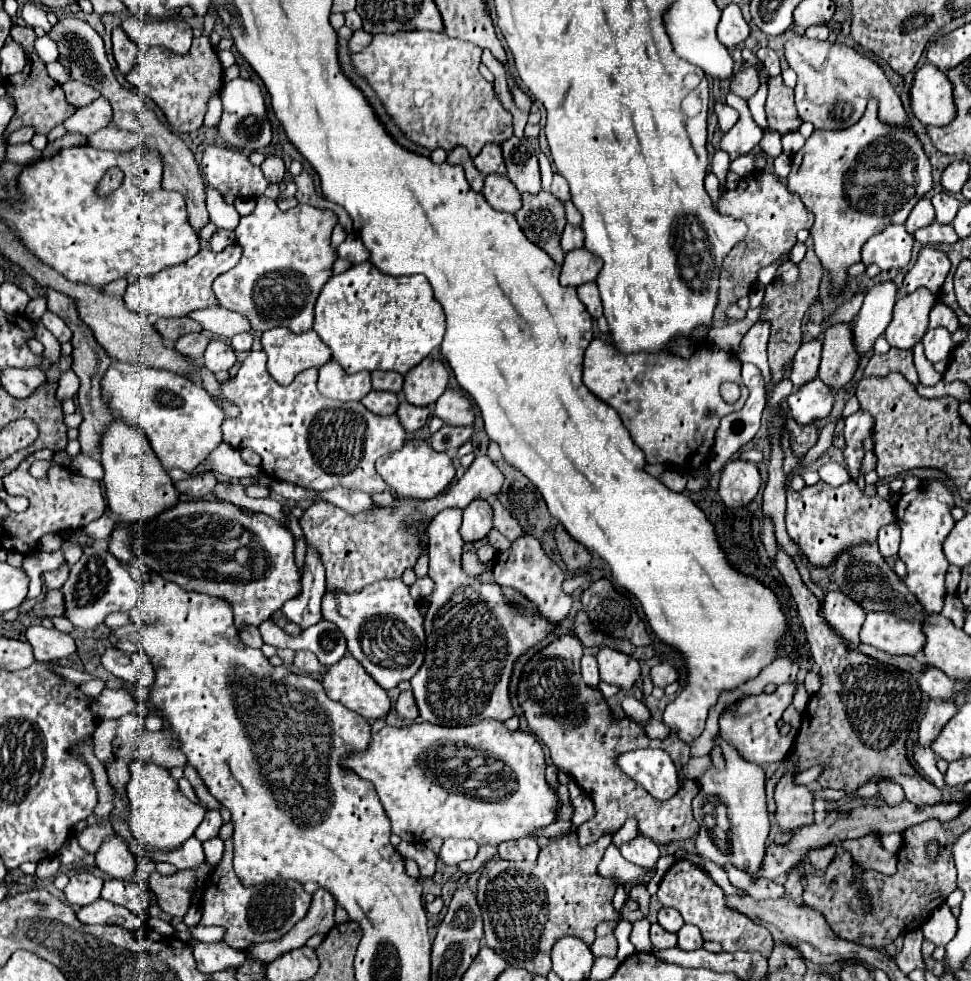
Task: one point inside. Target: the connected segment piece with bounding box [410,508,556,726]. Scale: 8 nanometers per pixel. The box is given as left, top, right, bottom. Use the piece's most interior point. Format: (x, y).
(473, 636)

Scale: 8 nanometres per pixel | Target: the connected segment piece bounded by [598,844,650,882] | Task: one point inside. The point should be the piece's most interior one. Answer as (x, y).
(612, 864)

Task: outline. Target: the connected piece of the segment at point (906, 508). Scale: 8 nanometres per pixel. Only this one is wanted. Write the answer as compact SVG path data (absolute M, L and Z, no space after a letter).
M930 480L918 490L902 494L894 508L896 508L896 522L902 528L898 558L906 564L906 576L902 578L902 582L922 604L924 612L942 612L946 596L944 576L950 566L942 552L942 544L948 532L954 528L954 518L950 514L954 508L954 496L944 482Z

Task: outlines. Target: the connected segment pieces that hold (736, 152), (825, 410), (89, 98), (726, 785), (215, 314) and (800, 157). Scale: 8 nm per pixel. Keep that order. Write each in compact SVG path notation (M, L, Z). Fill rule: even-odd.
M732 92L726 94L726 104L736 108L740 118L738 122L722 136L720 140L720 150L728 152L730 162L748 154L750 150L754 150L754 146L758 146L758 142L762 140L762 130L754 124L750 110L748 110L747 101L743 98L736 96Z
M818 378L804 384L802 388L798 388L796 392L792 392L788 396L790 416L800 426L816 424L818 420L826 418L832 410L832 404L834 404L832 390L822 386L822 380L818 380Z
M70 80L70 82L66 82L66 84L62 84L62 90L64 90L64 94L66 94L66 100L72 104L72 106L86 106L86 104L90 104L90 102L94 102L100 94L94 90L94 88L90 88L90 86L86 86L86 84L78 84L76 80Z
M720 736L714 738L714 746L716 744L722 748L726 766L724 770L718 770L714 764L710 764L706 772L696 778L698 794L692 800L694 818L700 824L696 848L702 858L714 860L718 866L732 862L736 868L754 874L762 864L770 830L766 808L766 774L758 764L744 760L738 750L726 744Z
M222 306L194 310L188 316L192 316L196 322L200 322L204 330L208 330L216 336L222 336L222 338L232 338L240 332L250 332L250 322L246 316L226 310Z
M872 98L864 116L852 128L814 130L804 148L794 156L786 184L800 194L804 206L814 214L816 220L810 230L814 250L822 266L830 270L836 284L834 292L840 292L846 280L846 268L860 262L862 244L888 224L904 224L916 202L930 192L932 166L916 134L884 124L878 118L878 100ZM880 138L892 138L894 144L902 144L904 150L916 158L916 180L906 152L898 154L894 148L868 148ZM860 152L862 156L858 156ZM914 184L918 184L918 188L914 188ZM850 198L854 198L854 202Z

